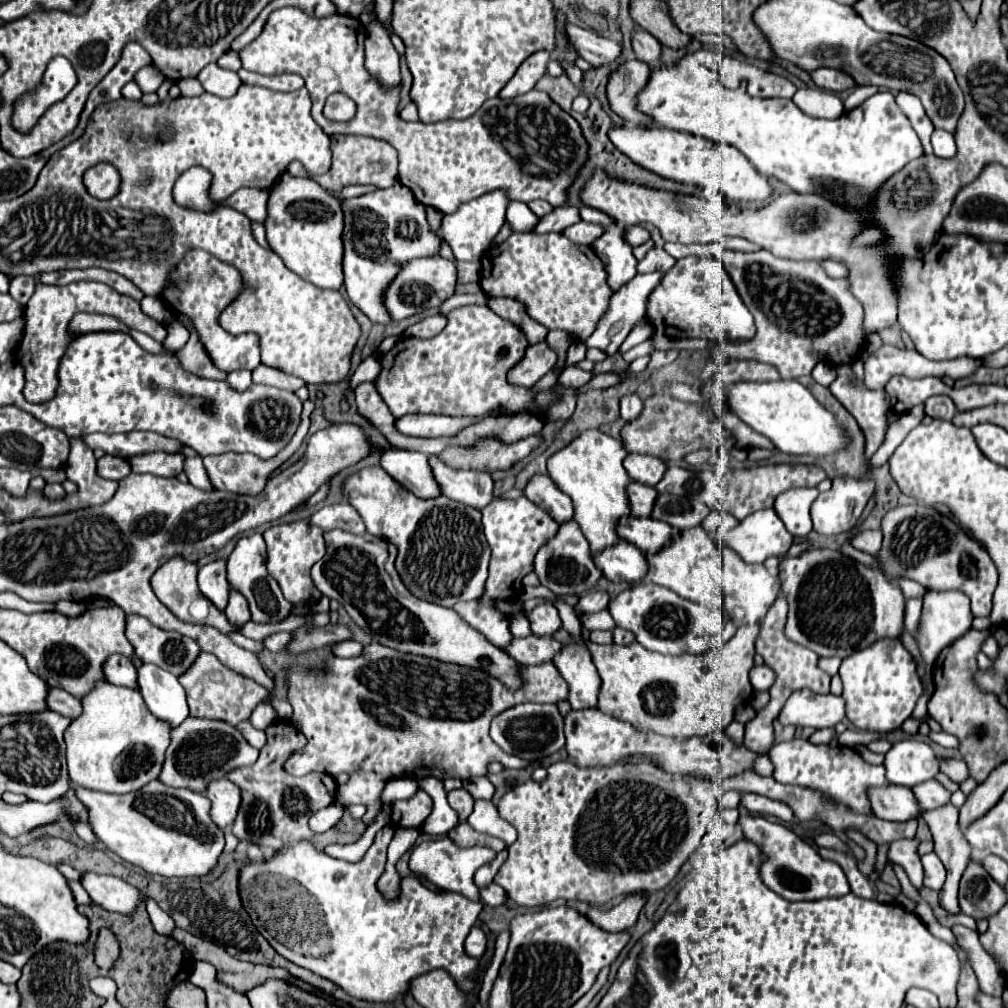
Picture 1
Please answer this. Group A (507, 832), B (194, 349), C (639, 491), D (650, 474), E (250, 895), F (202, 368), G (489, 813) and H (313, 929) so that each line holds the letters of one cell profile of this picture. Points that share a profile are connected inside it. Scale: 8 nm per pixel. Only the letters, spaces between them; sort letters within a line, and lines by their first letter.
A G
B F
C
D
E H

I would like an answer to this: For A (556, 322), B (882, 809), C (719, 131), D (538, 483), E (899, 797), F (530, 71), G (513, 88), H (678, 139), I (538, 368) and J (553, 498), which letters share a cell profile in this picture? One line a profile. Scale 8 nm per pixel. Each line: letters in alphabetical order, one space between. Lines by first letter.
A
B E
C
D J
F G
H
I

